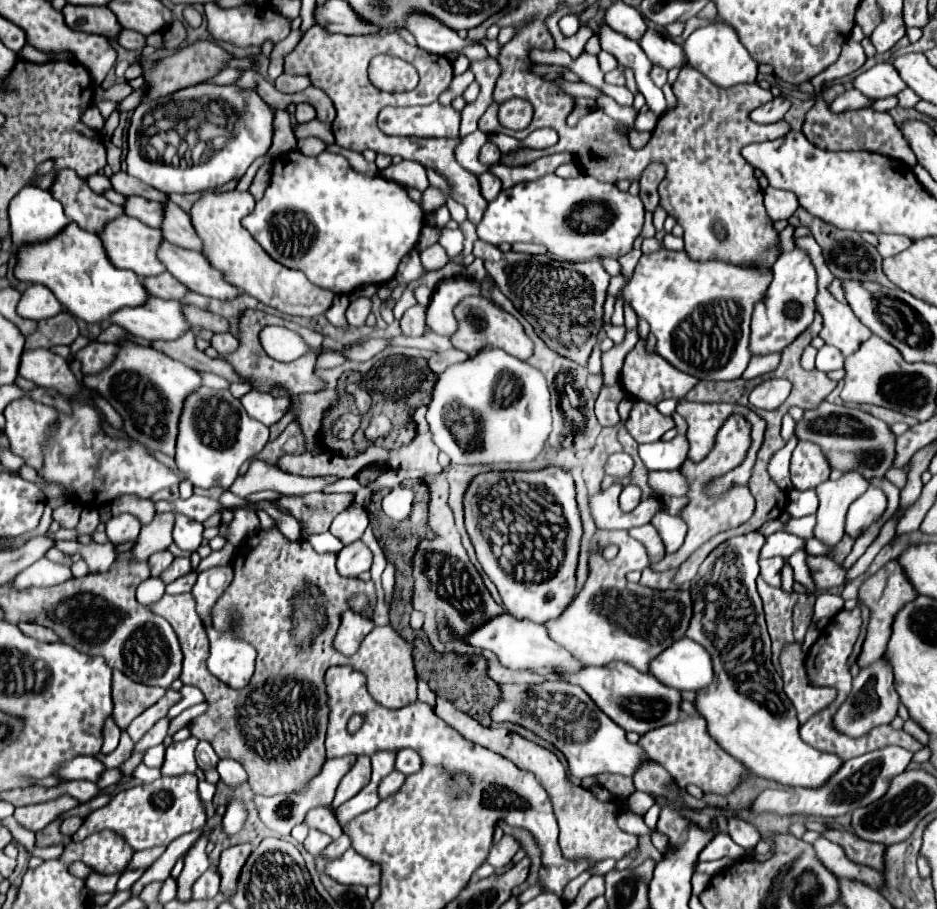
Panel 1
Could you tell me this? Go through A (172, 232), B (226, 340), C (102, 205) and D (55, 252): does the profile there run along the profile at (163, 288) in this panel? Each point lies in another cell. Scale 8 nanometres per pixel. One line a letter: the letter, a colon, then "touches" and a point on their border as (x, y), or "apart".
A: apart
B: apart
C: apart
D: touches (143, 287)

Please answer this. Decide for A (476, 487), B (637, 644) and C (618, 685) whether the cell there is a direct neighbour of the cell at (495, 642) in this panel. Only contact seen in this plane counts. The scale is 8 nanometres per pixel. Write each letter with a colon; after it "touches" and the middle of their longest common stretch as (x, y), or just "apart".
A: touches (524, 618)
B: touches (561, 646)
C: touches (566, 668)

